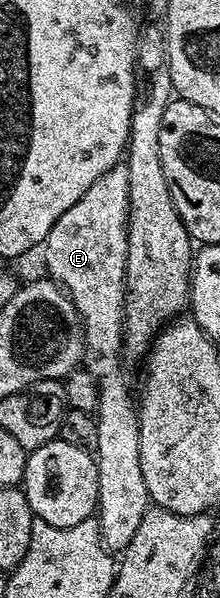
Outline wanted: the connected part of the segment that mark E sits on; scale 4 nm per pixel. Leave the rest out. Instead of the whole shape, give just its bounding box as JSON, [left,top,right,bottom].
[44,164,148,552]

